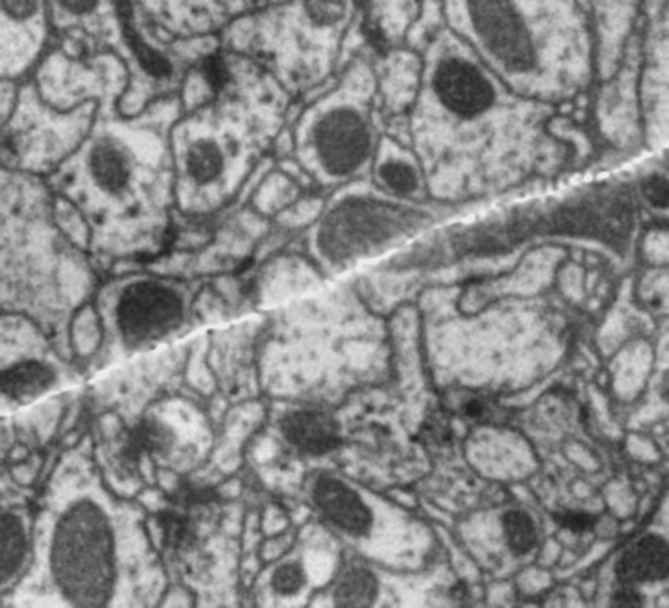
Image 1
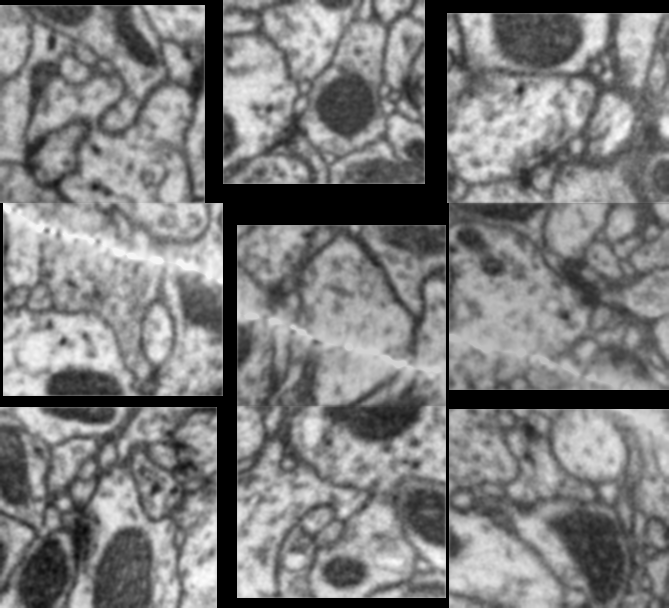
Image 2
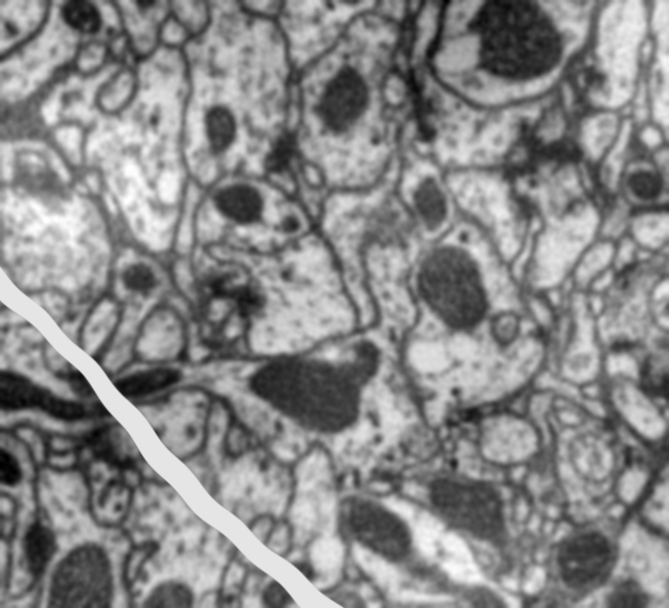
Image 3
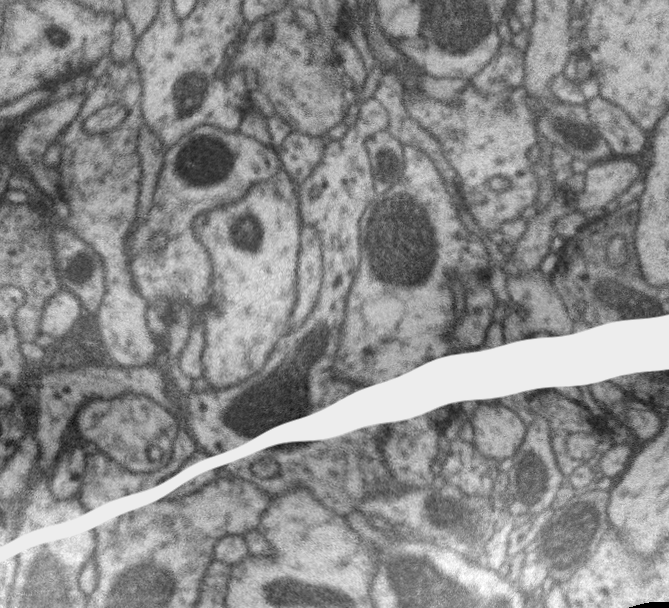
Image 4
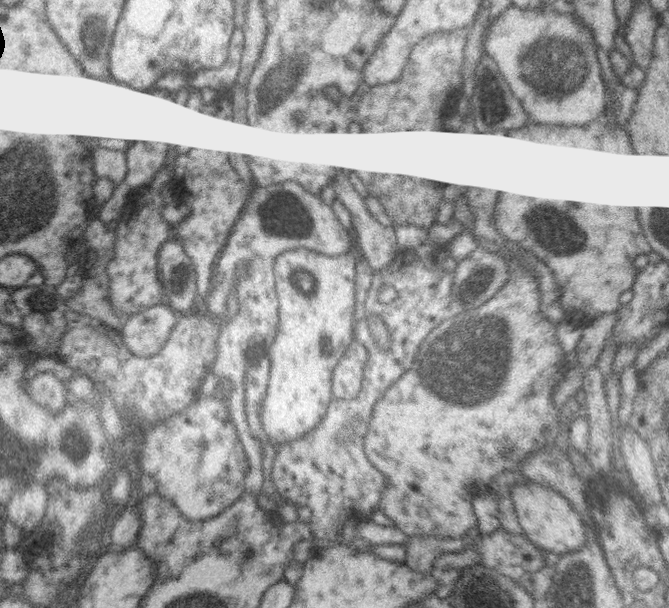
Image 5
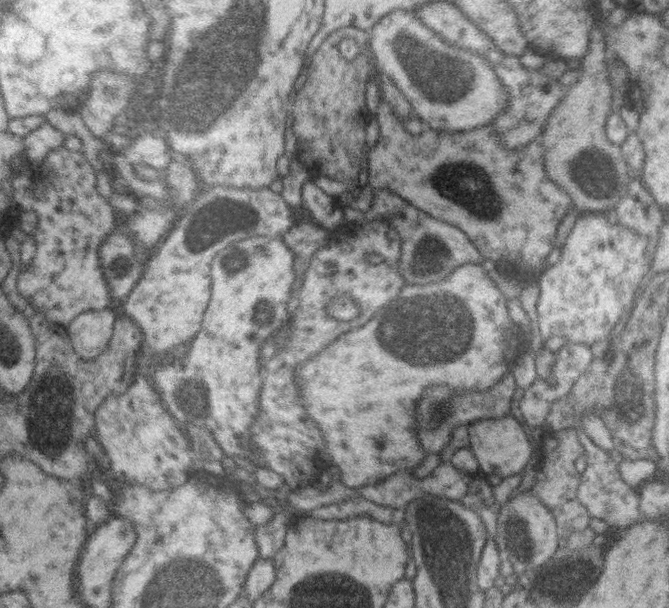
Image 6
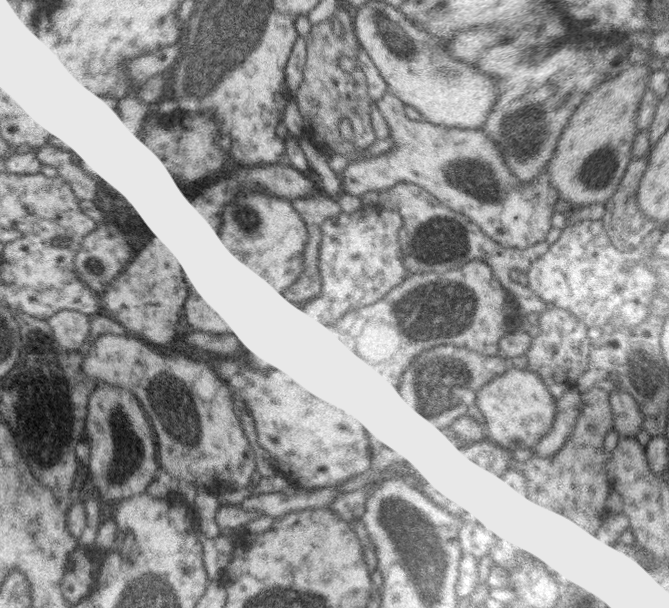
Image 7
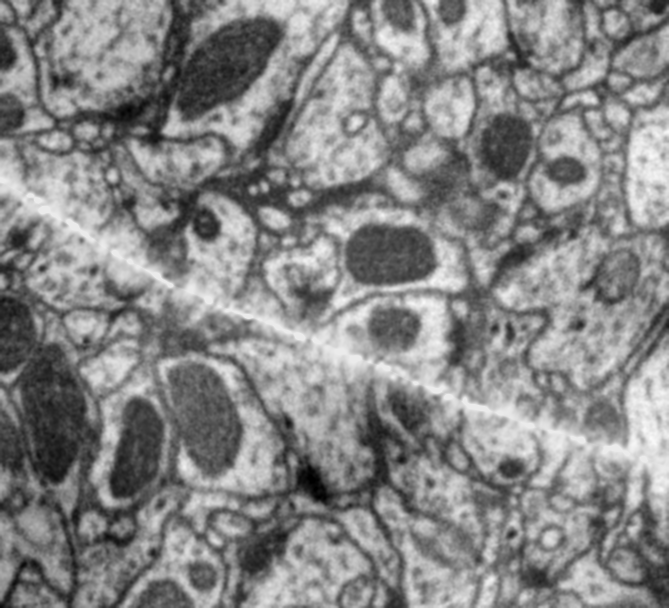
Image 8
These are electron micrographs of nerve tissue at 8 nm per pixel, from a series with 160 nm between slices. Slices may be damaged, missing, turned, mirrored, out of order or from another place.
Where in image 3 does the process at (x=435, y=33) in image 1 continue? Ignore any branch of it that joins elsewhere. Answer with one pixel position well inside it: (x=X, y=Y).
(x=463, y=136)

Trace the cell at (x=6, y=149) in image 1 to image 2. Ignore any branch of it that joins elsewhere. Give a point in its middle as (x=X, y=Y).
(x=57, y=158)

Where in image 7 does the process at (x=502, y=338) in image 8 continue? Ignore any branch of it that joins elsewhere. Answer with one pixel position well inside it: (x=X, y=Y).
(x=557, y=355)

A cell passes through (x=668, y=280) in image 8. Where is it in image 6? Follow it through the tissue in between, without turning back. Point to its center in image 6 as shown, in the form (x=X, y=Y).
(x=598, y=273)

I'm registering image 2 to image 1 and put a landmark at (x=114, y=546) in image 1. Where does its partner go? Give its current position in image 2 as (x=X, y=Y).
(x=152, y=558)

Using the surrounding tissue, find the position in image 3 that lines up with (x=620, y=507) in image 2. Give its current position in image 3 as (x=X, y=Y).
(x=527, y=486)

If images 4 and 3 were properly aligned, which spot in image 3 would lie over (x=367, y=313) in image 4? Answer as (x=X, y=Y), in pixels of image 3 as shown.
(x=409, y=354)

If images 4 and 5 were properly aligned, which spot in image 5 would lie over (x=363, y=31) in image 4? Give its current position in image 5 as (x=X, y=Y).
(x=481, y=83)

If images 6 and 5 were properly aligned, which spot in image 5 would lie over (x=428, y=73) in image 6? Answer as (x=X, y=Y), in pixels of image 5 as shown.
(x=526, y=68)

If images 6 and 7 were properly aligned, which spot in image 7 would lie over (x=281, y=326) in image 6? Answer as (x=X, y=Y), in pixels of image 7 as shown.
(x=317, y=297)

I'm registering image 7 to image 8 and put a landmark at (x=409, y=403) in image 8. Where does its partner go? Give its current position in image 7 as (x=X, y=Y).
(x=426, y=368)

